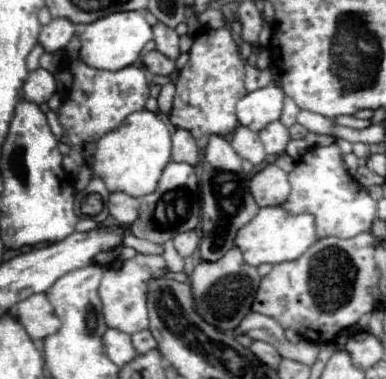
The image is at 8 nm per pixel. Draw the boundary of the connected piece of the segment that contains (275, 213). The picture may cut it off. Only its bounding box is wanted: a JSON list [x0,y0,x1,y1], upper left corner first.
[235,206,317,266]

